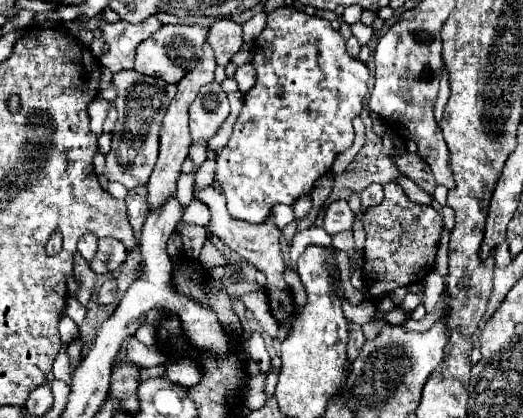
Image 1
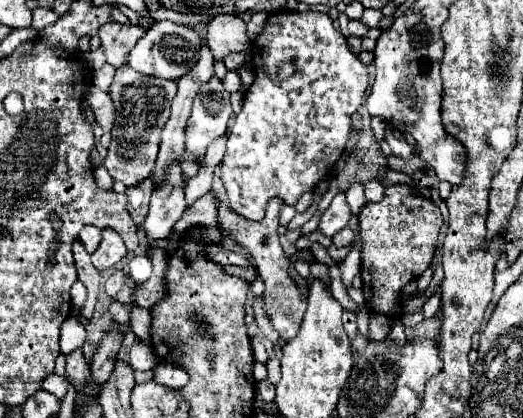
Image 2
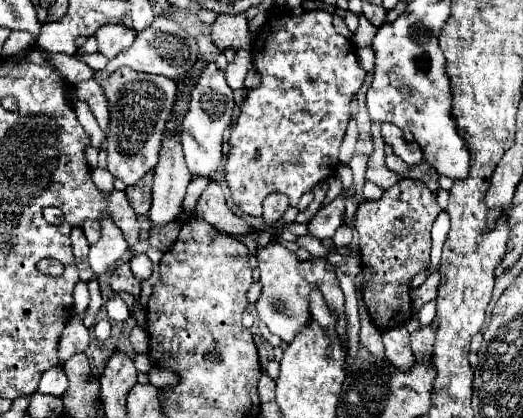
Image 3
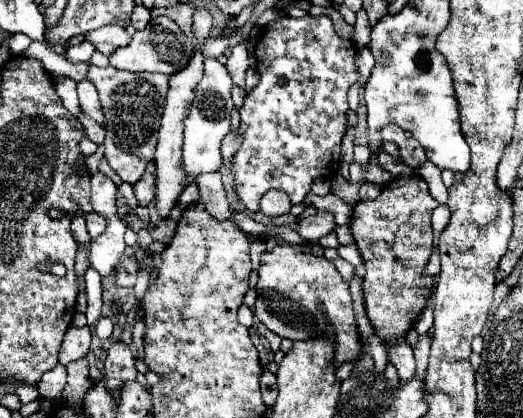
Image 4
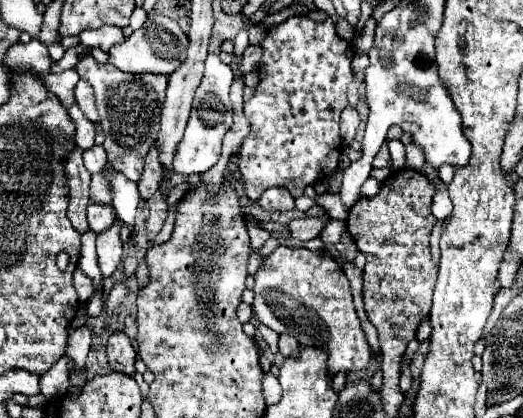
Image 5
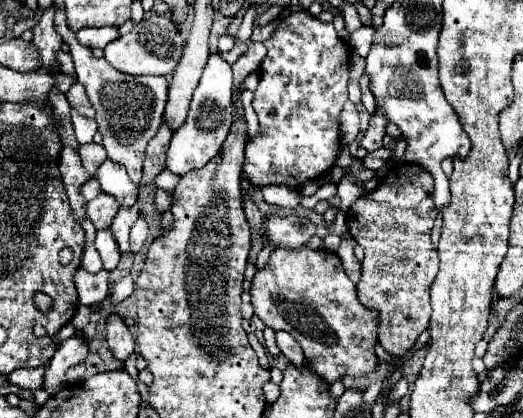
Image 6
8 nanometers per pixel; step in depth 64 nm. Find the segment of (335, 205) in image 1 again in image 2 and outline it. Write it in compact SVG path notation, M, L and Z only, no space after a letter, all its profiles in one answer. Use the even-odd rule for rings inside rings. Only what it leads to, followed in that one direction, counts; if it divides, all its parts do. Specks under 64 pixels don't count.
M340 192L340 194L334 196L332 204L330 204L328 210L324 212L318 228L320 228L326 236L332 238L334 234L338 234L340 230L344 230L344 228L348 226L350 216L352 216L352 212L350 212L350 206L348 206L346 196Z

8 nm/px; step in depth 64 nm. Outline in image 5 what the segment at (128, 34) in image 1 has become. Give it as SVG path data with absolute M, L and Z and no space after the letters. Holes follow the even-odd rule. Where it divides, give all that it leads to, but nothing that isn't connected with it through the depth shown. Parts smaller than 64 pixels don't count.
M102 26L98 30L84 30L80 34L80 40L82 40L82 44L86 44L90 48L100 48L100 50L108 52L114 44L124 42L124 34L122 34L122 28L118 28L118 26Z

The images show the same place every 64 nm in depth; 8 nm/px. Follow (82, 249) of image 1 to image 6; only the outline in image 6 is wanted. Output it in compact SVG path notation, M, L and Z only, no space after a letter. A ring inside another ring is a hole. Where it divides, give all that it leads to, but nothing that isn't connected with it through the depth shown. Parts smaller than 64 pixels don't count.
M106 192L98 194L94 200L90 200L86 204L86 214L92 220L92 224L96 226L96 230L110 228L110 222L114 220L116 212L118 212L116 200L110 194L106 194Z

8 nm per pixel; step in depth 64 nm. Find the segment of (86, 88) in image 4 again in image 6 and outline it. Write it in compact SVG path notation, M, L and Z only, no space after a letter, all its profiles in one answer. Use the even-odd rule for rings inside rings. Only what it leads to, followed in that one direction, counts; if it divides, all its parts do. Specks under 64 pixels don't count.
M76 82L70 92L68 92L68 102L72 108L76 108L82 116L88 116L88 118L94 118L94 108L90 106L90 100L88 100L88 94L84 90L84 86L80 82Z

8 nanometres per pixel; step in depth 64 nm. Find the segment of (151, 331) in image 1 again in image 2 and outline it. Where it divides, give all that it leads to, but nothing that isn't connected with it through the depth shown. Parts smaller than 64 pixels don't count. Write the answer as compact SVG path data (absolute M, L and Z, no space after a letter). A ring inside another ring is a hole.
M134 307L130 313L132 331L135 336L144 343L151 341L151 316L150 311L145 308Z

